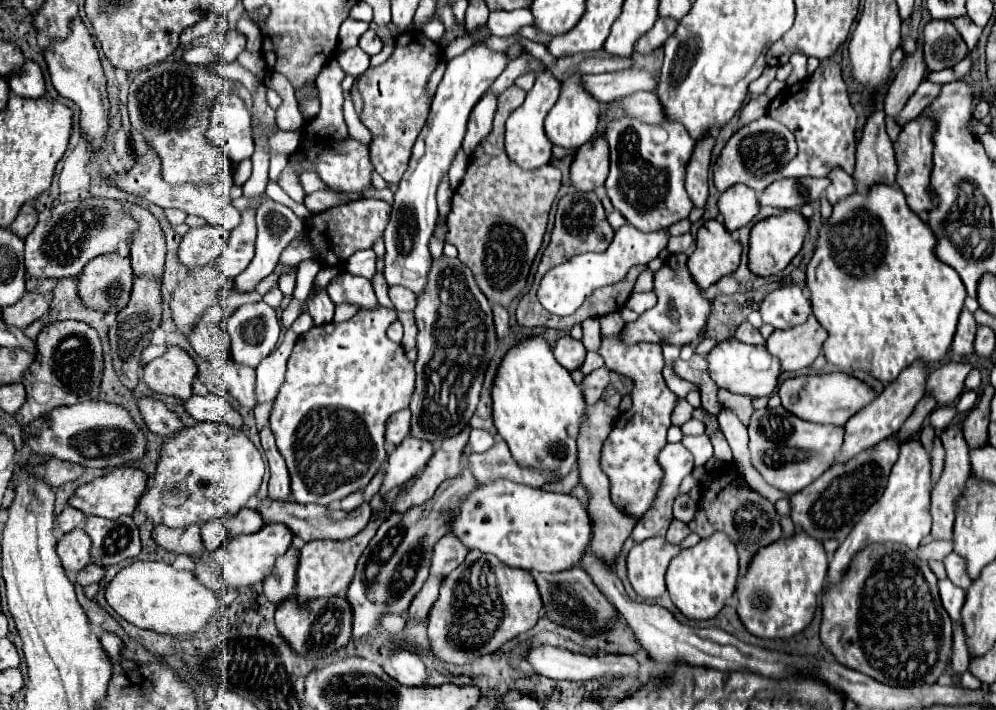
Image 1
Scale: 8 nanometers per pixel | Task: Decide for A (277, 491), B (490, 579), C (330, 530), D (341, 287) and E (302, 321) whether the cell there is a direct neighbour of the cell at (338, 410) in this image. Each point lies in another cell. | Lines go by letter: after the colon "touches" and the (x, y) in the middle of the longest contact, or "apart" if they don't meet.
A: touches (282, 456)
B: apart
C: touches (313, 504)
D: touches (369, 310)
E: touches (305, 332)

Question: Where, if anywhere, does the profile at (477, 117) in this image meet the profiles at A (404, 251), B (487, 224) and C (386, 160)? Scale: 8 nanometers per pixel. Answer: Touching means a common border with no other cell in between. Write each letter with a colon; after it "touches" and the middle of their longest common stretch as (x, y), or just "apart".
A: touches (470, 115)
B: touches (491, 128)
C: apart

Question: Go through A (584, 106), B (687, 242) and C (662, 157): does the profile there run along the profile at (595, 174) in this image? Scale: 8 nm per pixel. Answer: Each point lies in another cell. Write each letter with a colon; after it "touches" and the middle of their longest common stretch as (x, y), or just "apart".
A: touches (590, 139)
B: apart
C: touches (609, 154)

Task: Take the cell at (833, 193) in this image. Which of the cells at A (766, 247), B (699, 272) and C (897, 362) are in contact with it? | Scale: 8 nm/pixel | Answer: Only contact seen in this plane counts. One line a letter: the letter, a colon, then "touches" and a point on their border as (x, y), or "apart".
A: apart
B: apart
C: touches (844, 198)

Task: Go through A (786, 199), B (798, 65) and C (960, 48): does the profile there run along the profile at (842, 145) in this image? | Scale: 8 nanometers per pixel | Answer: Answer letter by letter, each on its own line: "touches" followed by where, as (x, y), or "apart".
A: touches (803, 177)
B: touches (797, 82)
C: apart

